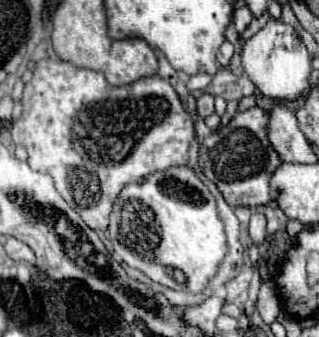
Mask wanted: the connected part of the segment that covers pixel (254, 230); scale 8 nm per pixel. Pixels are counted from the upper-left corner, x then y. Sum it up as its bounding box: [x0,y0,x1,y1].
[250,213,266,245]

